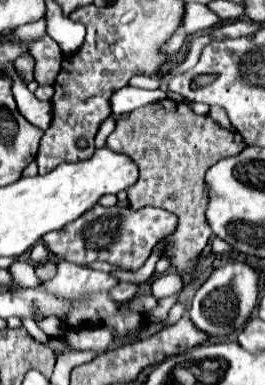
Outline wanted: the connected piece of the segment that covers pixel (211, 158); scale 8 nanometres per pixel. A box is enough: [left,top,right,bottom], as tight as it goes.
[107,99,245,285]

